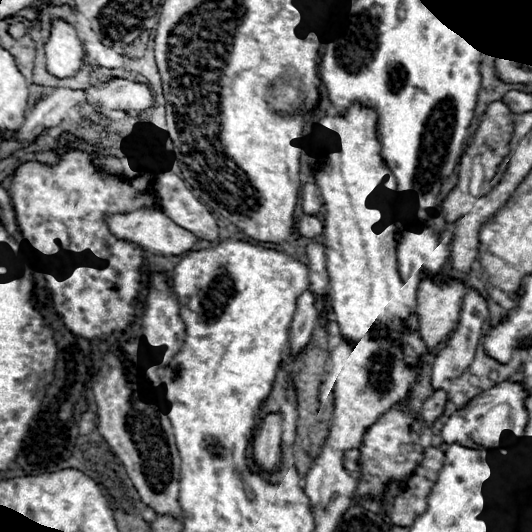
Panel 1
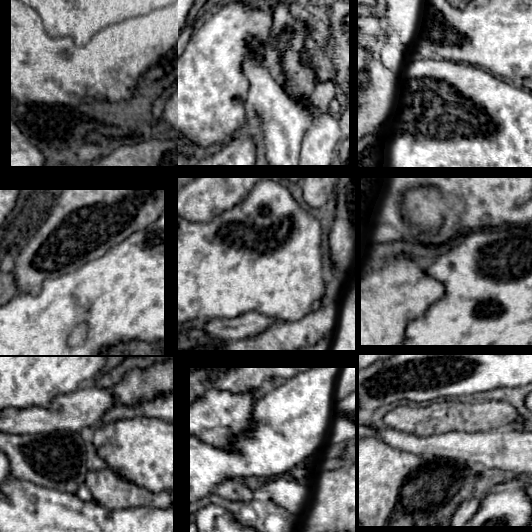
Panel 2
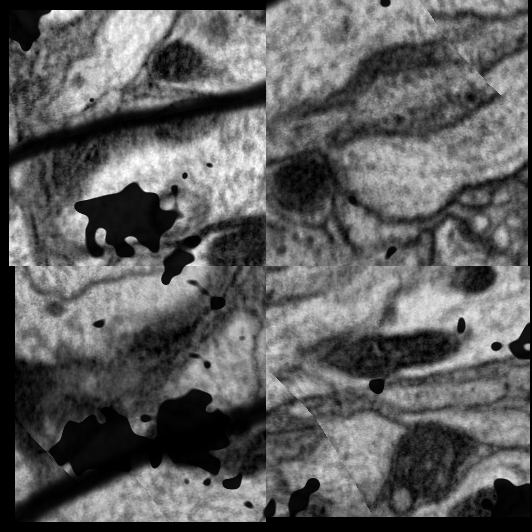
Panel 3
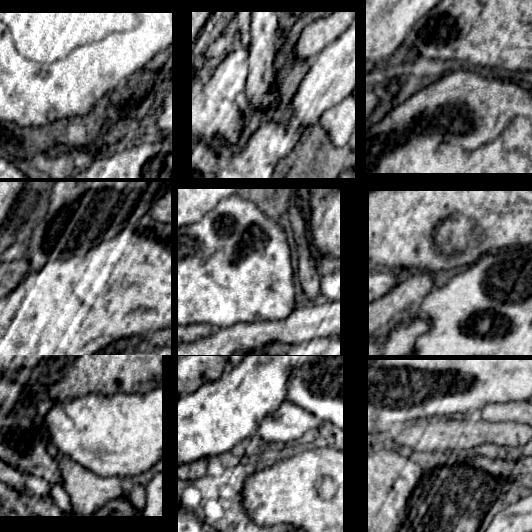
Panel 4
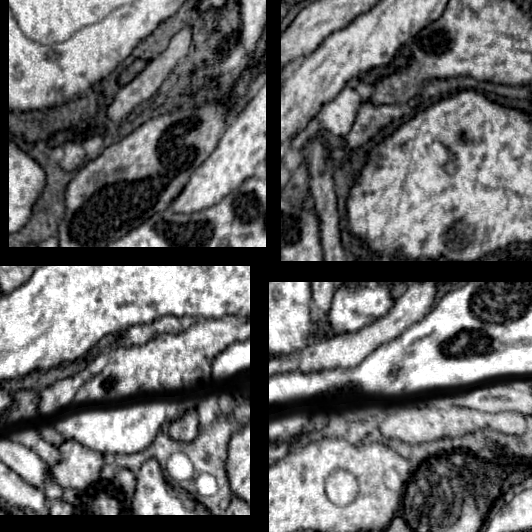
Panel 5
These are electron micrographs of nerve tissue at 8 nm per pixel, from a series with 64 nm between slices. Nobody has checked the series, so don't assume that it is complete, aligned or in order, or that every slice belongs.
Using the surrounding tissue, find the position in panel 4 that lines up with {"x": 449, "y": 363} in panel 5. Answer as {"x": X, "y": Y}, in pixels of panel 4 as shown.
{"x": 455, "y": 343}

